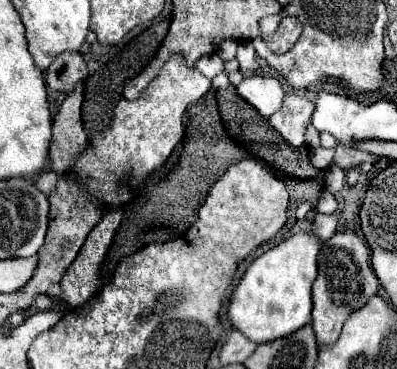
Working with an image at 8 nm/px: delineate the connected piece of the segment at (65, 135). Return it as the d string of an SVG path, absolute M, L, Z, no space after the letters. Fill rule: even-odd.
M82 83L64 99L54 117L54 137L50 145L50 165L54 171L66 171L72 159L88 145L86 129L80 117L82 105Z

